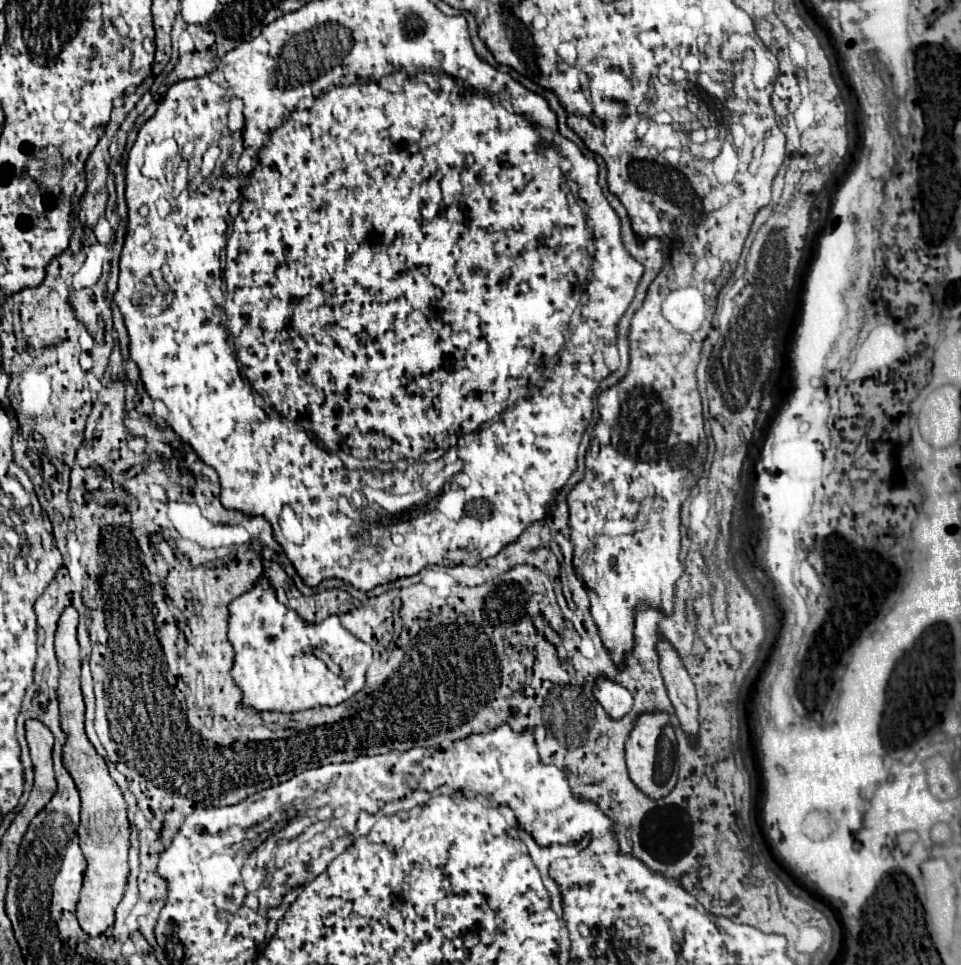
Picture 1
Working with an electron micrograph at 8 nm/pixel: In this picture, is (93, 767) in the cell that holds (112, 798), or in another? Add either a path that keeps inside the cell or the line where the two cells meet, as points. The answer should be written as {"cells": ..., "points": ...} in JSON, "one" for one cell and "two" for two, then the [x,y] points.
{"cells":"one","points":[[105,782]]}

